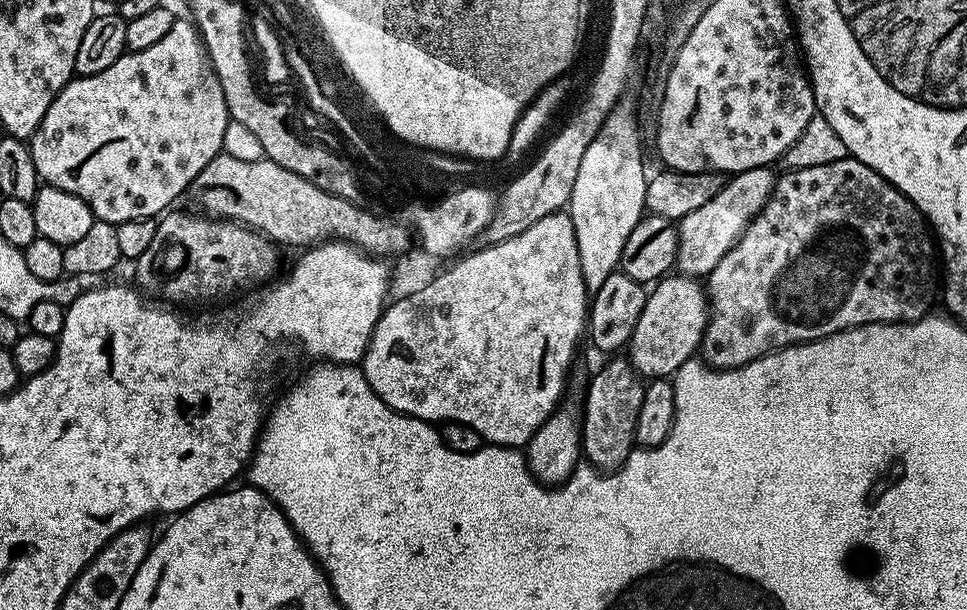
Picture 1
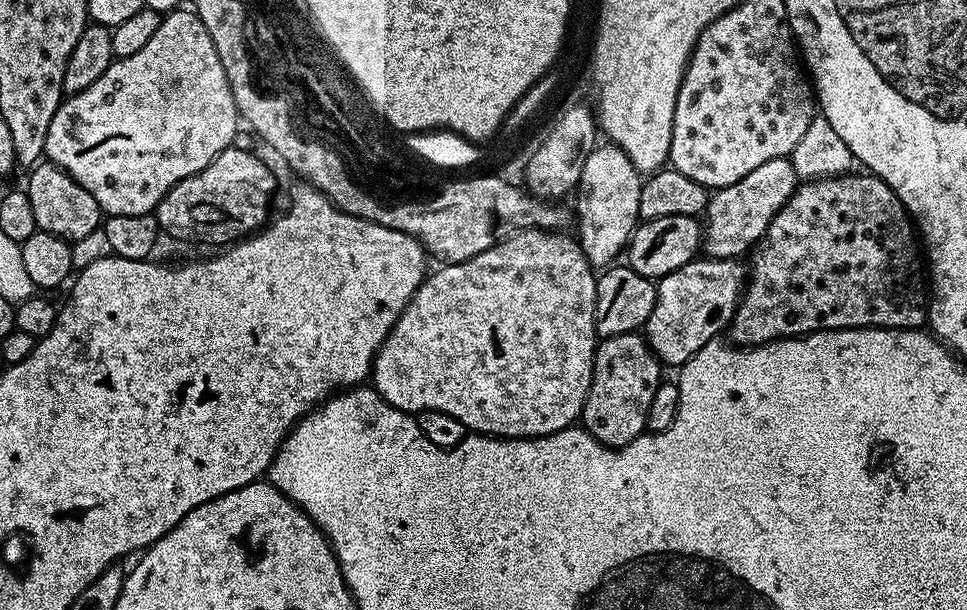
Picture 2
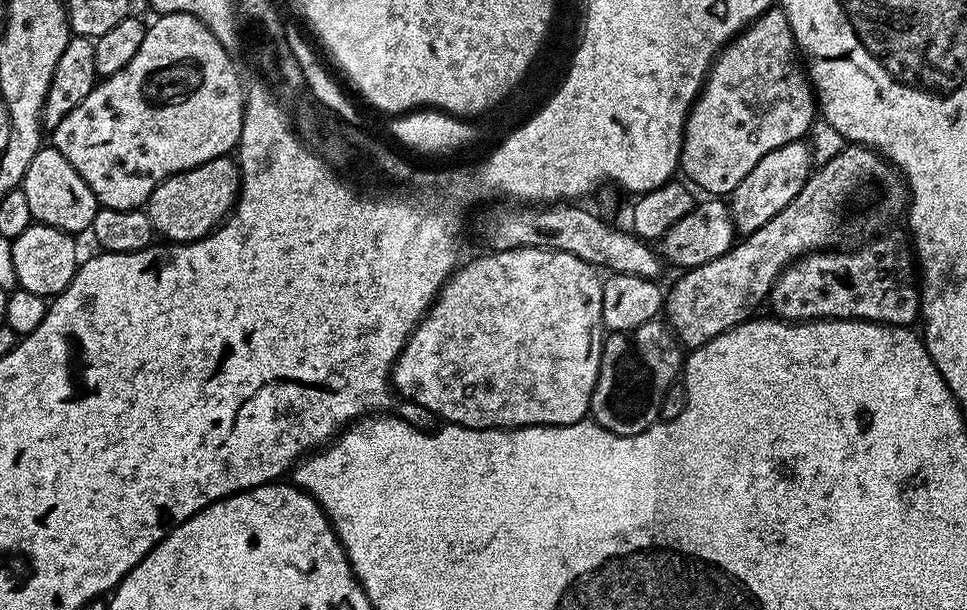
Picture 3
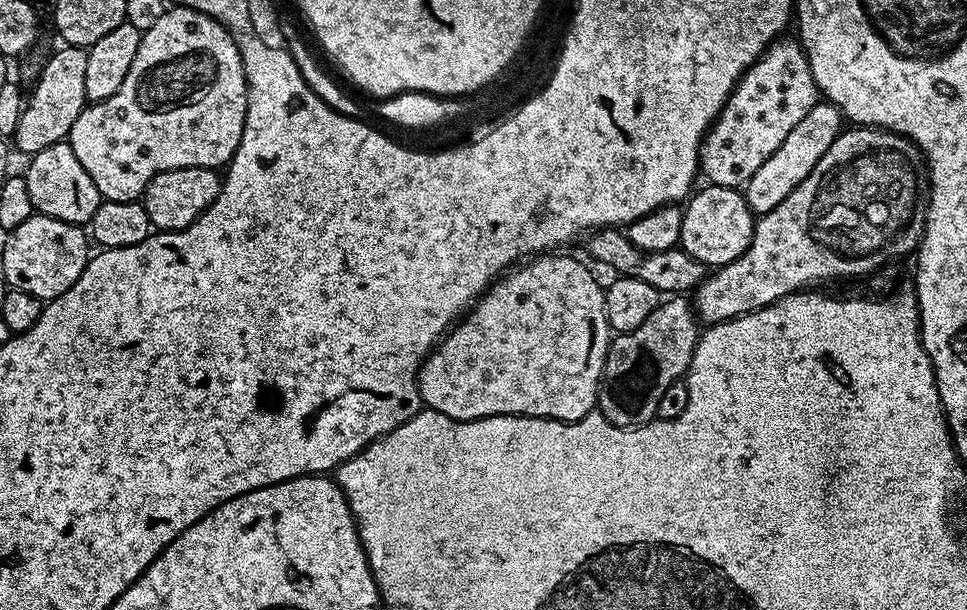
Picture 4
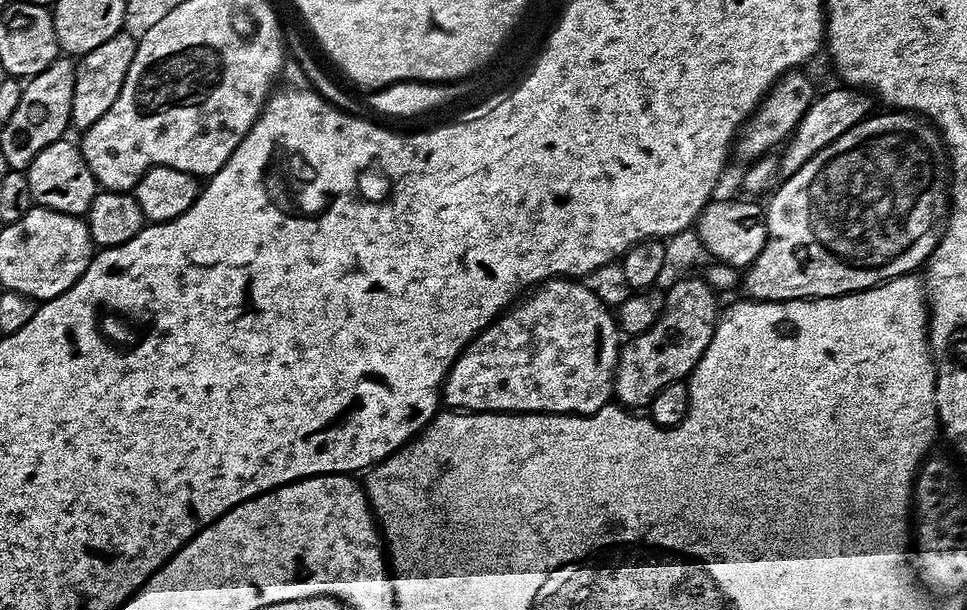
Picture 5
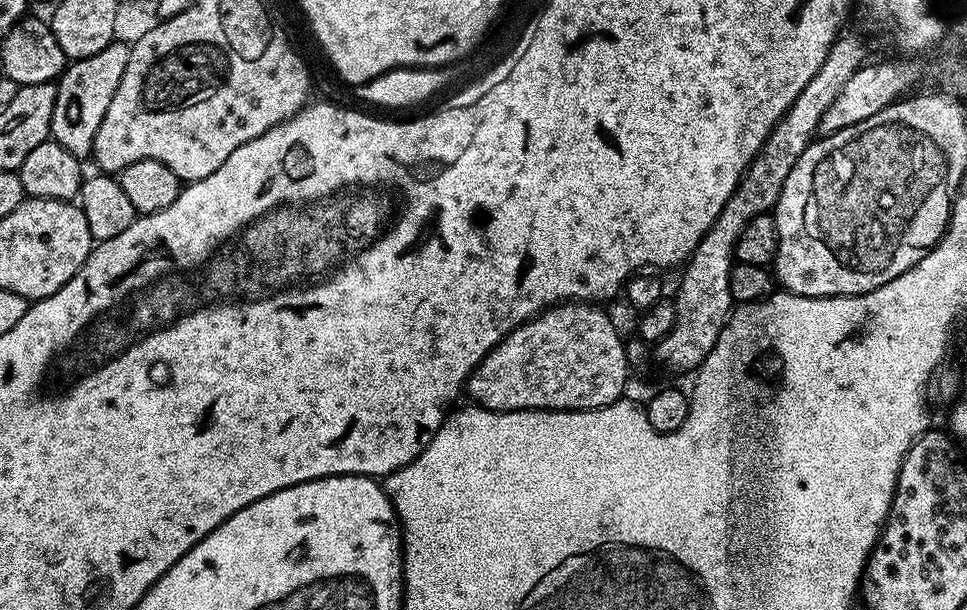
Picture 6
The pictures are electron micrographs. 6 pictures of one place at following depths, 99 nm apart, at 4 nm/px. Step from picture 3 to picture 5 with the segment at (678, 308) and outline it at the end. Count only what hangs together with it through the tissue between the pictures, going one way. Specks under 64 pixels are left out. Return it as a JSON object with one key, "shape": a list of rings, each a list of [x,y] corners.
{"shape":[[[884,110],[881,116],[869,115],[859,120],[846,134],[834,138],[806,166],[802,166],[793,176],[785,176],[779,181],[780,189],[771,193],[772,201],[766,204],[766,219],[768,221],[768,241],[758,258],[749,264],[742,272],[743,295],[750,300],[818,300],[827,296],[843,298],[851,292],[867,292],[875,284],[891,282],[895,276],[906,276],[917,271],[916,267],[923,265],[932,251],[936,249],[937,233],[932,233],[932,223],[936,220],[936,203],[940,195],[945,195],[946,181],[950,176],[950,161],[946,155],[944,141],[940,133],[932,127],[929,121],[919,115],[903,110]]]}

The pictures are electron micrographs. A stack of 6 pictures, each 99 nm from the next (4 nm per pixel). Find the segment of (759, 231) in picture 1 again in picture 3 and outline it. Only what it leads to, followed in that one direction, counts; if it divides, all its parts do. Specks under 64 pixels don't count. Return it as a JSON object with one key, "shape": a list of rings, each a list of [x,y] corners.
{"shape":[[[884,234],[855,250],[821,250],[785,268],[767,303],[780,322],[871,322],[912,326],[920,316],[920,285],[914,248],[907,239]]]}

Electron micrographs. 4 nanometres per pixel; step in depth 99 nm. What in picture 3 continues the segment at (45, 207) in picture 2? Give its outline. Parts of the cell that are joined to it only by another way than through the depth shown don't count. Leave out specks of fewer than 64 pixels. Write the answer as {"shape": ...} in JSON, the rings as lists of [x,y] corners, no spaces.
{"shape":[[[41,146],[38,154],[34,154],[30,161],[22,187],[35,223],[54,226],[58,230],[73,234],[87,233],[91,229],[98,207],[94,190],[86,186],[82,174],[78,174],[78,170],[74,170],[74,166],[70,166],[70,162],[62,158],[57,148]]]}

